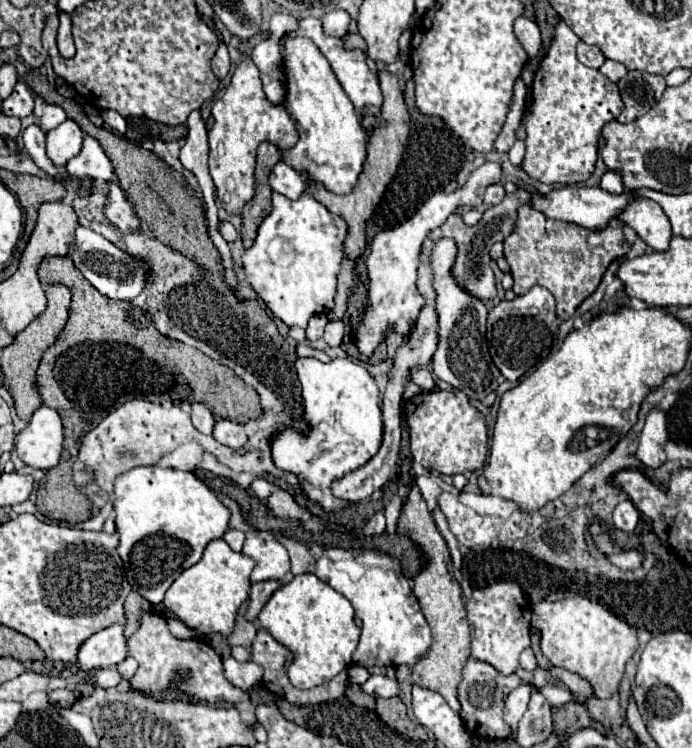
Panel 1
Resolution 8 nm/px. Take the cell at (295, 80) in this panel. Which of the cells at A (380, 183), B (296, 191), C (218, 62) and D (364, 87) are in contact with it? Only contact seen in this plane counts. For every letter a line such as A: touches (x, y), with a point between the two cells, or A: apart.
A: touches (356, 179)
B: touches (290, 165)
C: apart
D: touches (335, 75)

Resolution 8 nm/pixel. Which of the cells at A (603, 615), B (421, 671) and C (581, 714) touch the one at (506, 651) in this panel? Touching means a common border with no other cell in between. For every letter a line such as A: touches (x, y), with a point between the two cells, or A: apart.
A: touches (531, 617)
B: touches (469, 628)
C: apart

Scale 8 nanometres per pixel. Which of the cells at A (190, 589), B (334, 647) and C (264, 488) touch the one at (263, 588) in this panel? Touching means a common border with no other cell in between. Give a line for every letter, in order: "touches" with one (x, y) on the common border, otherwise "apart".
A: touches (249, 592)
B: touches (268, 600)
C: apart

